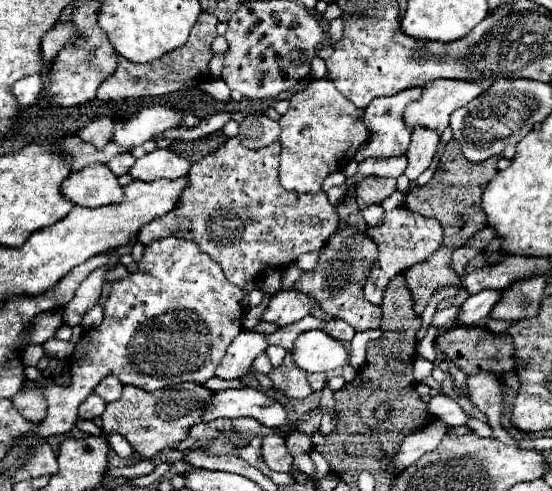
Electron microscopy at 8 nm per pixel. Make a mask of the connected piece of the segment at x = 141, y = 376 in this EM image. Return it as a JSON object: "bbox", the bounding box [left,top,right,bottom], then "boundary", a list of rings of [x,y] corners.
{"bbox":[24,237,244,437],"boundary":[[[166,237],[154,241],[146,247],[138,269],[130,273],[124,281],[114,281],[110,297],[104,307],[104,321],[88,329],[80,343],[76,343],[72,357],[68,359],[70,383],[58,385],[52,377],[44,381],[24,381],[26,387],[34,385],[42,389],[48,401],[48,419],[44,419],[34,431],[38,437],[70,433],[78,419],[78,405],[92,393],[92,389],[102,381],[102,377],[114,375],[124,385],[136,385],[144,391],[158,391],[168,385],[178,385],[184,381],[206,383],[214,377],[216,367],[226,355],[232,339],[242,331],[244,315],[244,291],[236,285],[230,285],[222,273],[222,267],[202,253],[196,241]]]}

